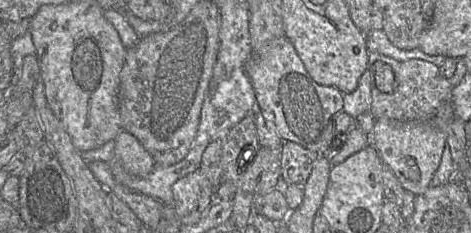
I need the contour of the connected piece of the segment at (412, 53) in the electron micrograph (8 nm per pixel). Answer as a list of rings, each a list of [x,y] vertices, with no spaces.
[[[382,29],[372,30],[367,35],[367,45],[369,51],[374,51],[378,54],[393,58],[400,62],[410,59],[422,59],[434,63],[440,68],[447,58],[442,55],[426,54],[420,48],[415,48],[412,50],[402,50],[397,48],[389,41],[387,35]]]

